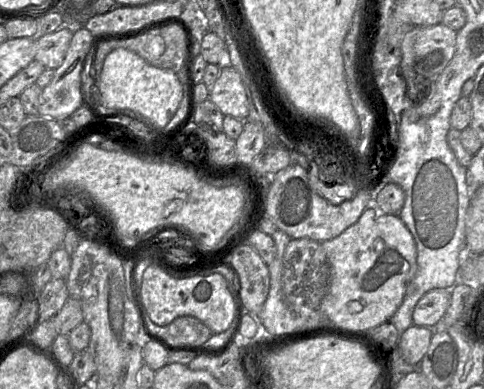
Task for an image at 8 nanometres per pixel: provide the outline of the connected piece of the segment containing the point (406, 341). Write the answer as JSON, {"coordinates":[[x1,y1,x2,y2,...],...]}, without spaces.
{"coordinates":[[411,325,400,336,398,349,402,358,413,366,419,366,433,336,433,328]]}

